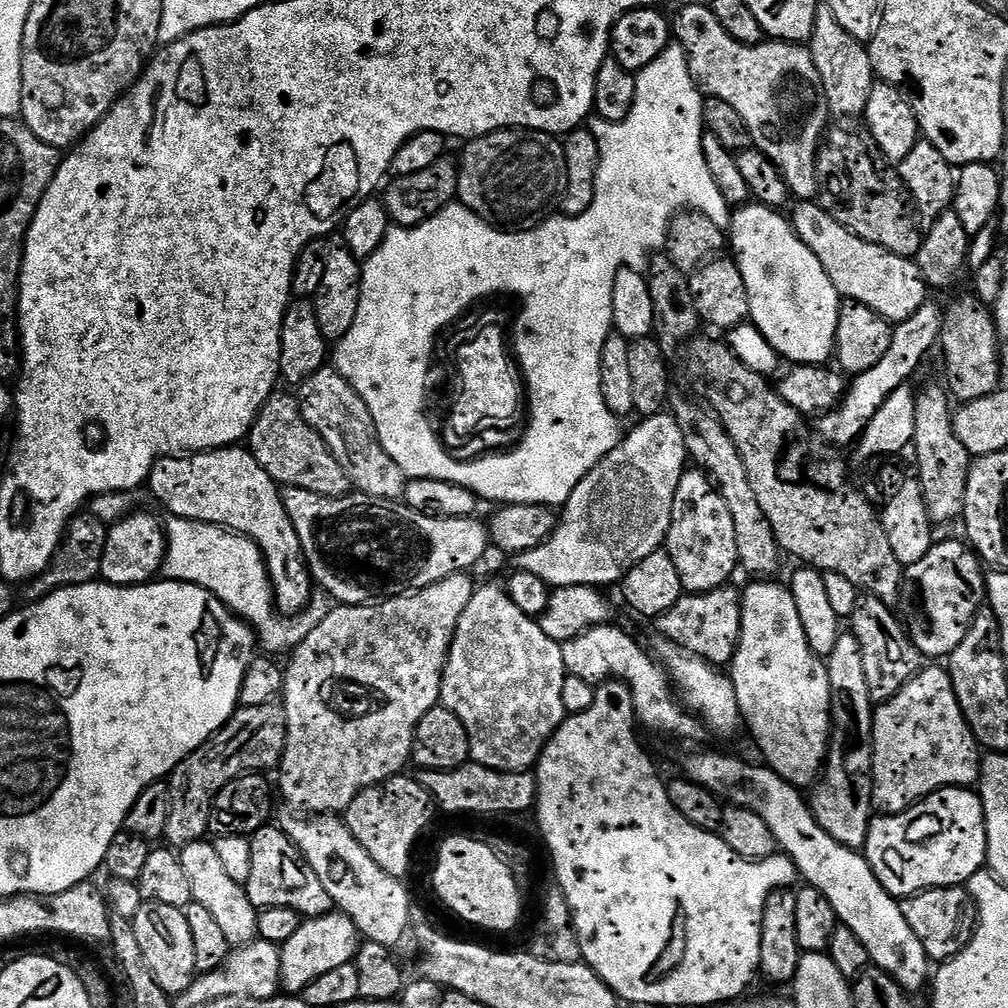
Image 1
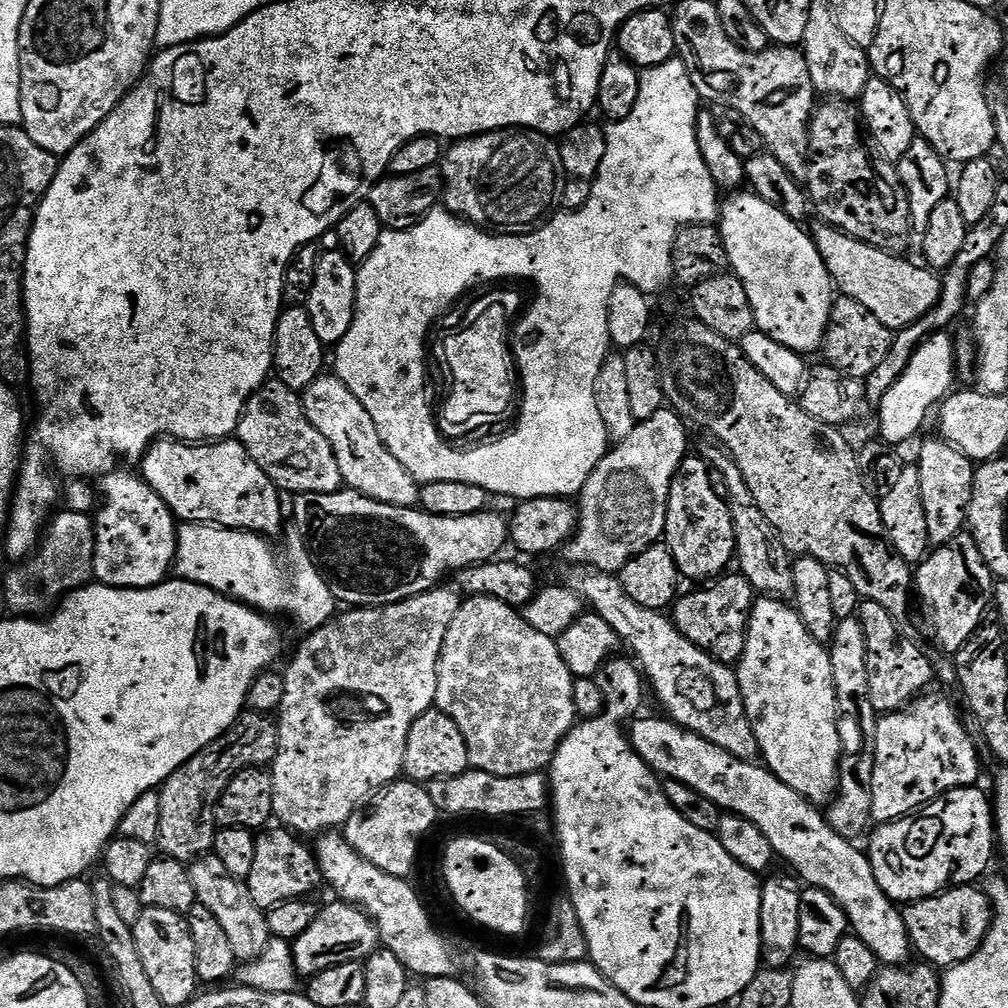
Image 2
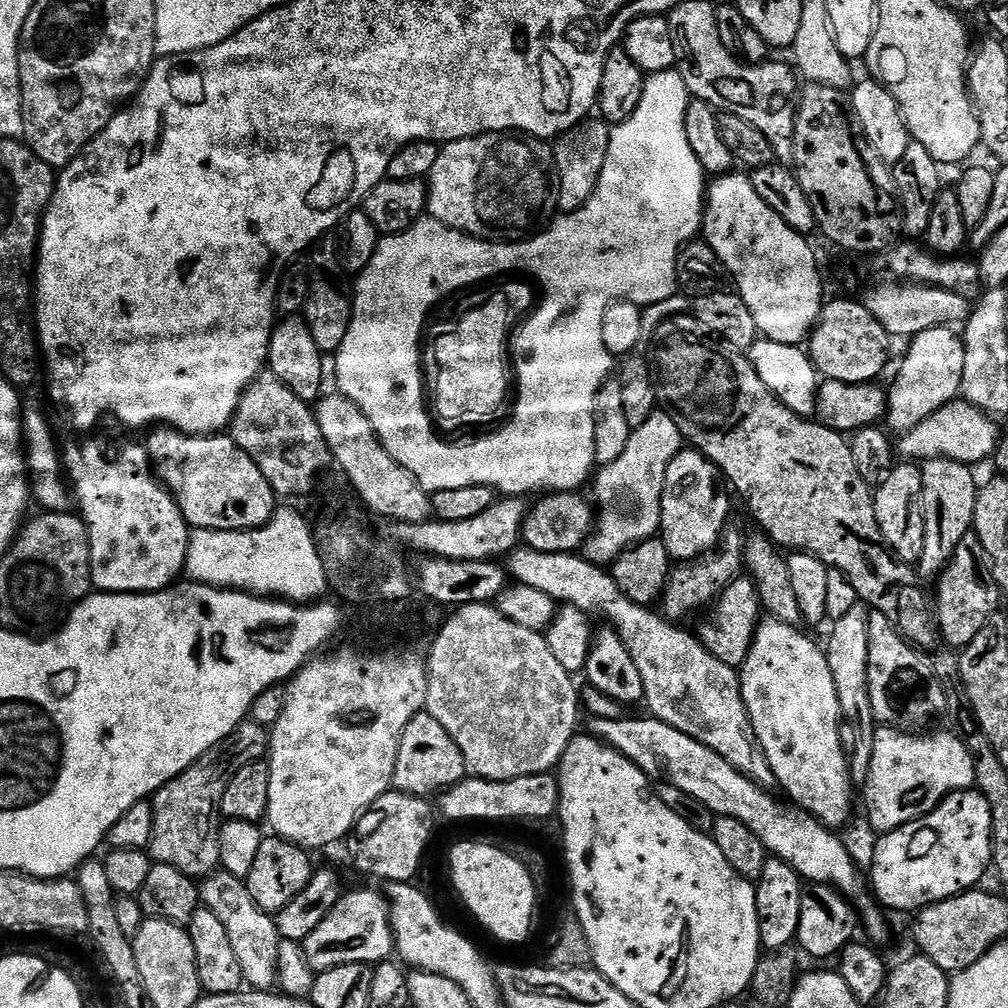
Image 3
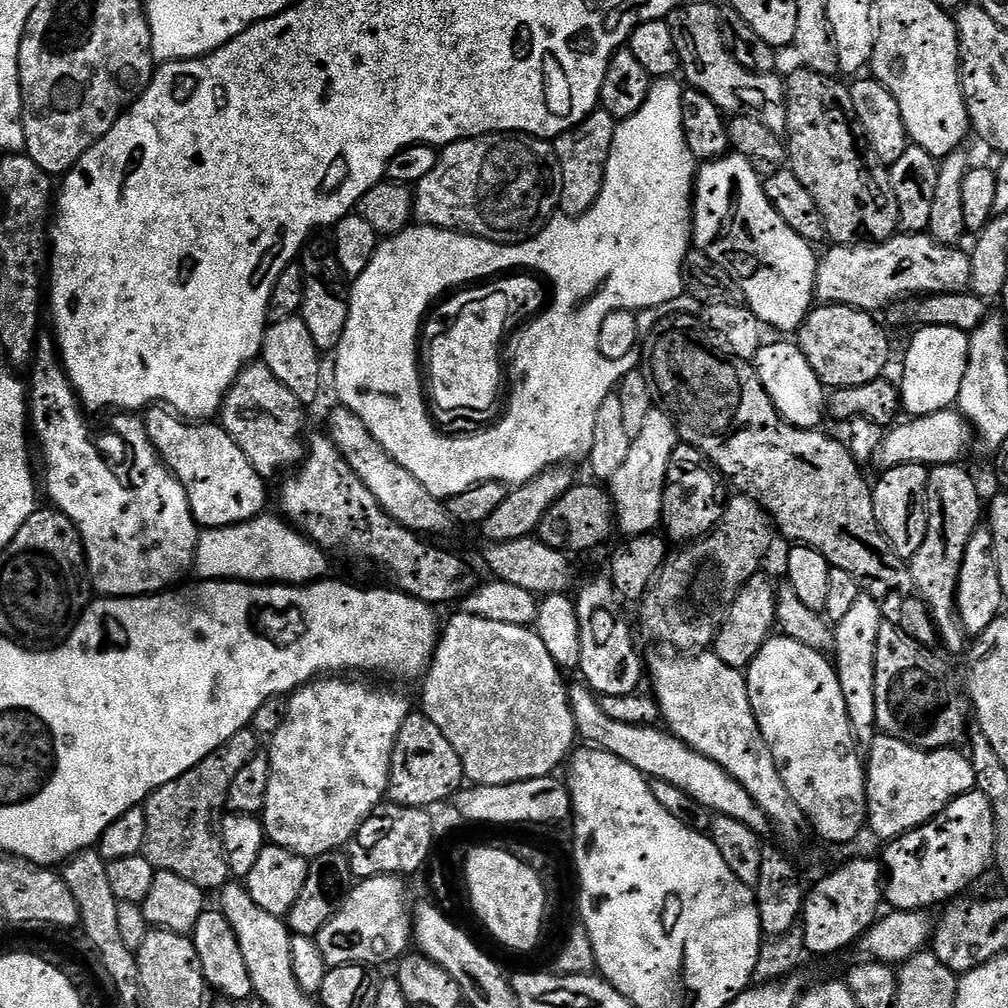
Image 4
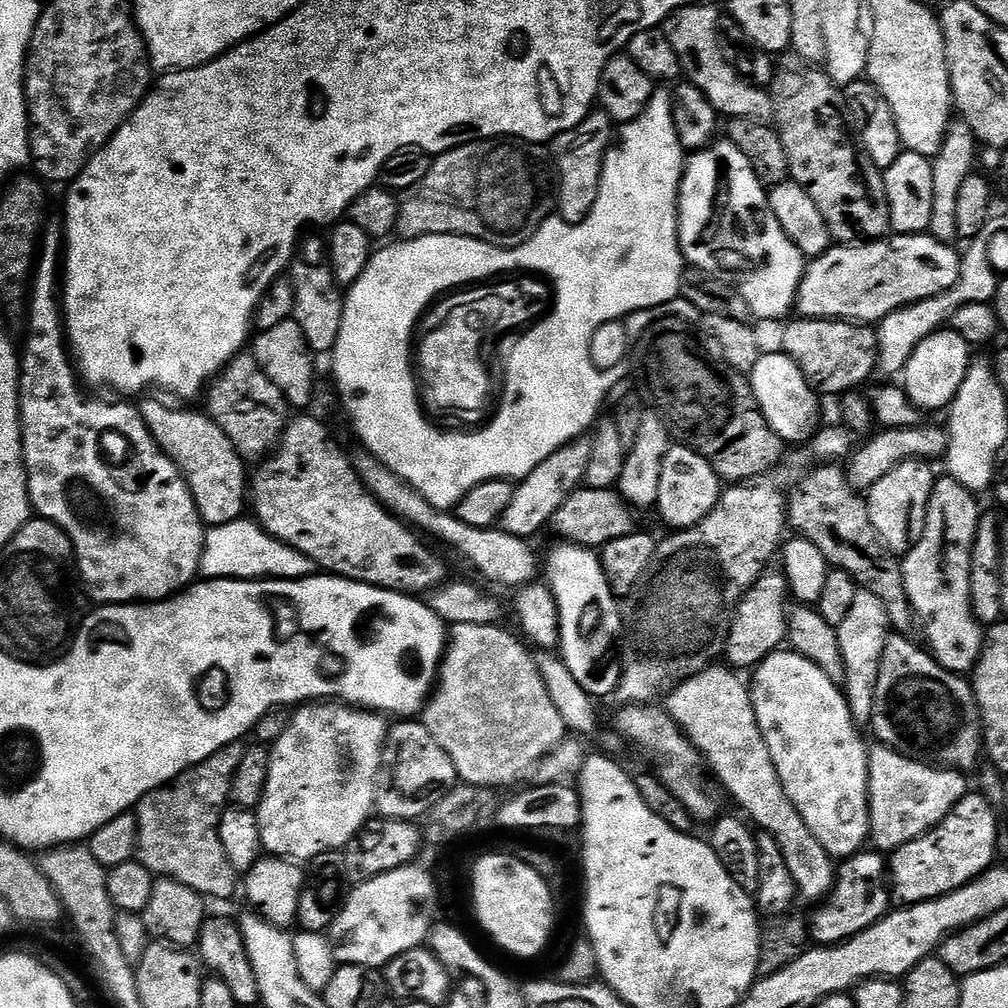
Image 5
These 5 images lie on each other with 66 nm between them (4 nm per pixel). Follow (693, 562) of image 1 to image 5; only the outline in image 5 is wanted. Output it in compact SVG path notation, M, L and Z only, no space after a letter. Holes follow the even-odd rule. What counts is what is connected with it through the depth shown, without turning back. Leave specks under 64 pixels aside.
M673 443L666 458L662 458L662 478L658 478L658 498L654 505L655 511L660 511L661 518L672 530L693 528L705 520L714 506L718 506L722 491L722 481L715 466L695 448L684 444Z

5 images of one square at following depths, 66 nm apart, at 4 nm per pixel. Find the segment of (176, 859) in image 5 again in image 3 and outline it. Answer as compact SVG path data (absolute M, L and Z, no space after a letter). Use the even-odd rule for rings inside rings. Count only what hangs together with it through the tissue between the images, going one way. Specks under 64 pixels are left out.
M239 724L221 744L214 745L198 762L156 791L151 797L154 830L146 849L155 863L174 866L174 870L182 870L182 874L193 878L211 876L220 868L218 834L222 823L222 794L226 794L230 778L234 778L242 766L267 757L269 739L269 729L261 724Z

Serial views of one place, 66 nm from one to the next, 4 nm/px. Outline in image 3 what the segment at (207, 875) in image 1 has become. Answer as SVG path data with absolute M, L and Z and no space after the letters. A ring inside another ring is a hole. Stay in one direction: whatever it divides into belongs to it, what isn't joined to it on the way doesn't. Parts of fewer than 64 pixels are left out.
M217 870L211 876L203 877L199 885L201 905L214 910L215 916L223 922L229 933L230 943L234 945L234 954L242 965L242 974L251 987L261 990L272 990L278 984L280 966L281 939L276 929L276 921L269 913L263 912L250 898L247 883L234 874Z

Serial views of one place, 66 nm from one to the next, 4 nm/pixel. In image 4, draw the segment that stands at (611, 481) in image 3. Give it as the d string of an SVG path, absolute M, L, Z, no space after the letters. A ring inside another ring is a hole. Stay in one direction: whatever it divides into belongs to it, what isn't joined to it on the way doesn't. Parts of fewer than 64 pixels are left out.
M659 410L646 414L646 422L638 438L632 441L626 462L610 481L614 524L619 531L621 528L625 532L625 537L646 536L661 527L666 470L677 443L676 424L667 414Z

